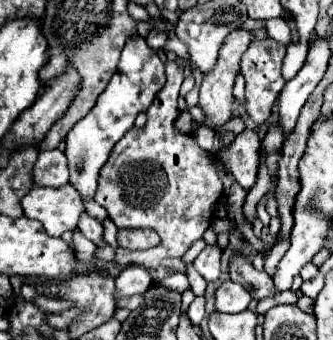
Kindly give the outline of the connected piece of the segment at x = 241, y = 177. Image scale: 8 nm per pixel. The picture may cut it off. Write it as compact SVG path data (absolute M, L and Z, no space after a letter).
M244 130L236 136L226 150L226 158L220 158L226 170L234 176L234 180L248 192L258 178L260 164L260 138L252 130Z

